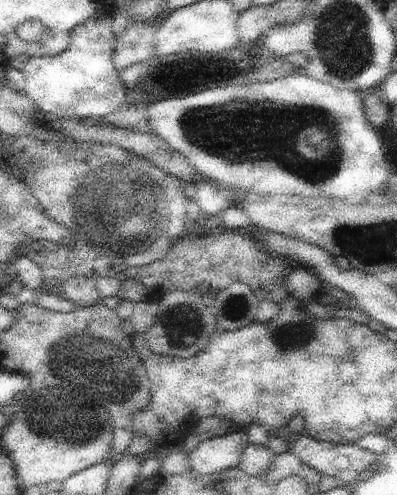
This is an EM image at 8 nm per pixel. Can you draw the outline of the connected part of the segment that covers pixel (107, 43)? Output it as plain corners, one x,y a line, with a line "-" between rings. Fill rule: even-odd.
96,12
86,22
72,30
69,47
56,56
29,58
24,66
24,94
38,110
55,118
102,118
130,104
120,72
114,66
112,52
116,36
112,30
113,17

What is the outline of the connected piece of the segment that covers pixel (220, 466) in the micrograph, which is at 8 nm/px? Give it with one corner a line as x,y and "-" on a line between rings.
244,430
204,440
189,456
191,468
203,475
236,468
248,444
250,444
250,438

